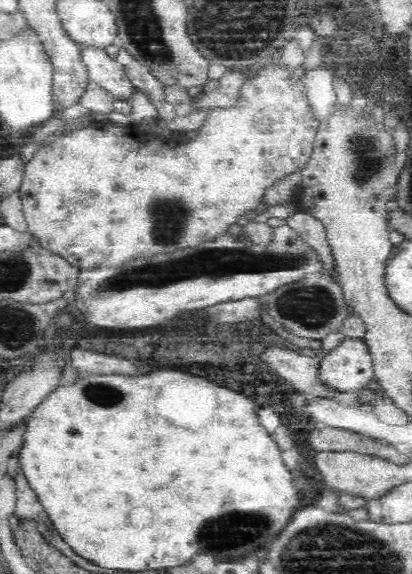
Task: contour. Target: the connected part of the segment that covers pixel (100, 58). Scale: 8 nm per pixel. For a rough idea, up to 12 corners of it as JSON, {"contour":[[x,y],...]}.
{"contour":[[85,49],[92,87],[114,100],[133,100],[137,88],[105,50]]}

